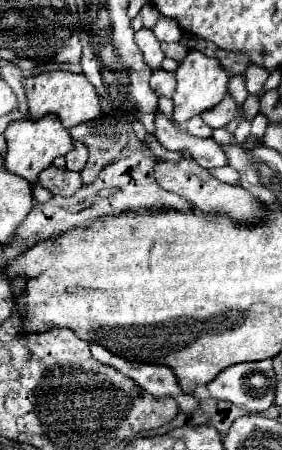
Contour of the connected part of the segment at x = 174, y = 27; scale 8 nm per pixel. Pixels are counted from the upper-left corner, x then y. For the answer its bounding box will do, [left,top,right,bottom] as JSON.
[153,16,182,42]

